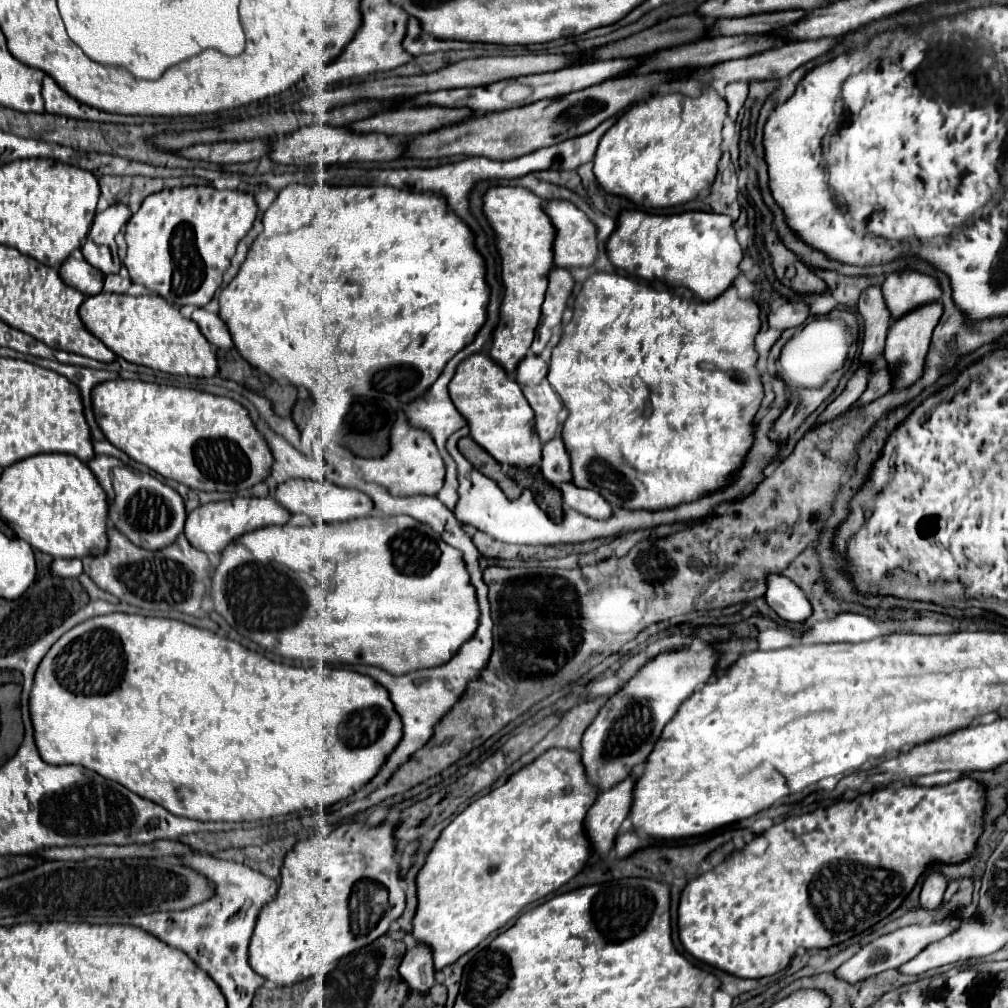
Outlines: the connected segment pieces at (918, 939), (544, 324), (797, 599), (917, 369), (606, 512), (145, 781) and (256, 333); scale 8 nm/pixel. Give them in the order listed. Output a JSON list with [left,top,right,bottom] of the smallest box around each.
[[836,924,956,982],[532,268,574,354],[764,576,812,624],[884,300,942,388],[560,482,614,520],[30,612,404,822],[220,184,490,410]]

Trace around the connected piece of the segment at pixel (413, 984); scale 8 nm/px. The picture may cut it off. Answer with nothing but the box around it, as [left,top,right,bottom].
[398,946,434,996]

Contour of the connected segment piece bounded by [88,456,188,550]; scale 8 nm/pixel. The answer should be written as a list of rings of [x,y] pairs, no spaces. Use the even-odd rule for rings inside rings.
[[[94,456],[88,462],[88,466],[96,474],[104,492],[108,494],[110,520],[136,546],[150,548],[150,550],[162,550],[174,544],[176,538],[184,532],[188,512],[184,508],[184,500],[180,498],[176,490],[162,484],[158,478],[150,476],[148,472],[134,470],[112,456]]]

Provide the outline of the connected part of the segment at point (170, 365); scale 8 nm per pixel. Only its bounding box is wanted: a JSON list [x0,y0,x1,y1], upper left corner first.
[80,292,220,378]

